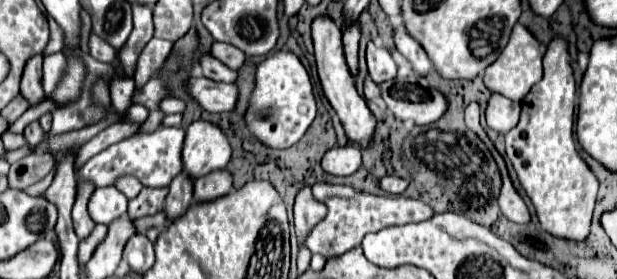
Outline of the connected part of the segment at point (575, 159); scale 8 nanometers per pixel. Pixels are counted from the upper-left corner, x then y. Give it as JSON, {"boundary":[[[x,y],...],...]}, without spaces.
{"boundary":[[[563,35],[553,37],[547,45],[543,69],[543,79],[535,83],[531,93],[521,101],[523,111],[519,123],[505,135],[507,157],[533,201],[541,225],[557,237],[583,241],[589,235],[599,179],[583,161],[575,143],[573,119],[577,89],[569,57],[569,41]]]}

